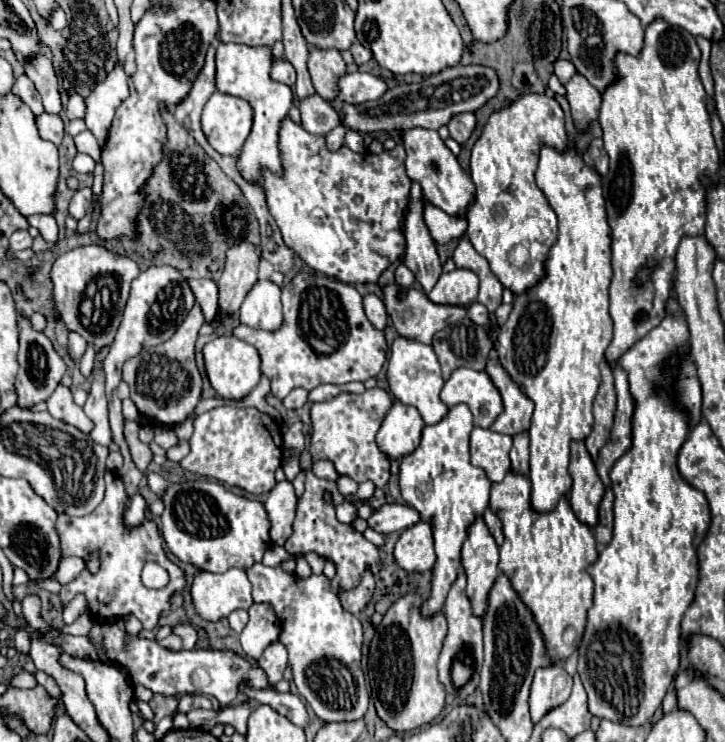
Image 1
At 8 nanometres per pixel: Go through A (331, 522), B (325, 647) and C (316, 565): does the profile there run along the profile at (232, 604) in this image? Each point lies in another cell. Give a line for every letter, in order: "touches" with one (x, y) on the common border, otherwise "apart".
A: apart
B: touches (251, 585)
C: apart

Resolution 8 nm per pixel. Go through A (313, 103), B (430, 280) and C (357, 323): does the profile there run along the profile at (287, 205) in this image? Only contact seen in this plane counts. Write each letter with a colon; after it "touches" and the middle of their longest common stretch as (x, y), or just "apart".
A: touches (311, 132)
B: touches (407, 200)
C: touches (331, 277)

